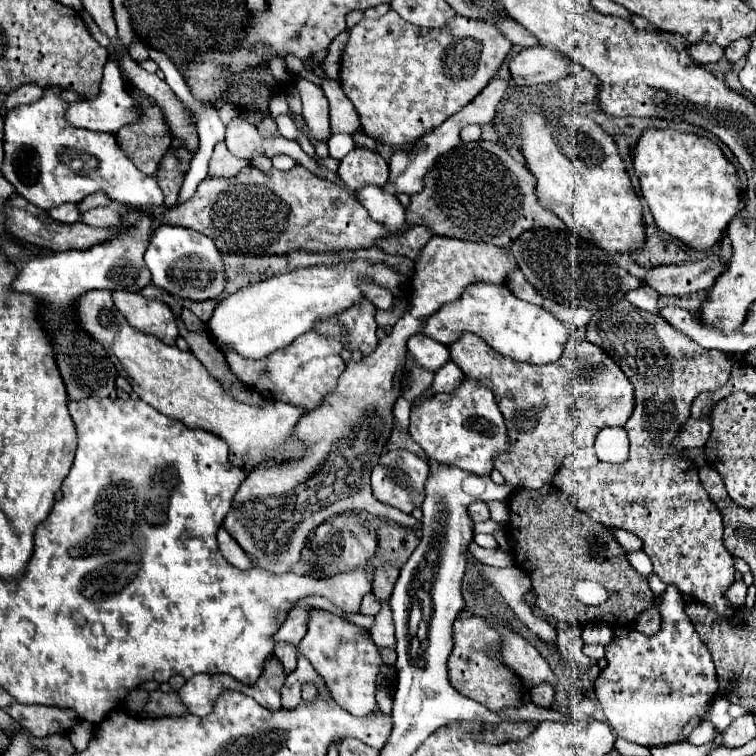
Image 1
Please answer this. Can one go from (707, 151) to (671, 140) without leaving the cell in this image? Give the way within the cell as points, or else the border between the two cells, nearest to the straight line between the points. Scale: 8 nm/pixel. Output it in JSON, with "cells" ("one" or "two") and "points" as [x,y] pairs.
{"cells":"one","points":[[686,157]]}

